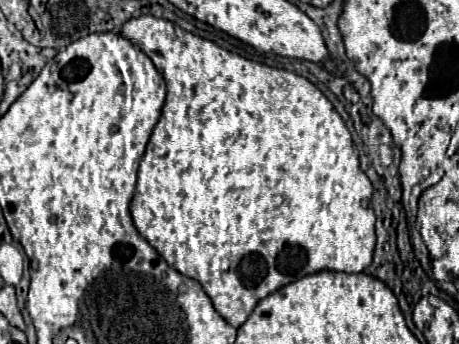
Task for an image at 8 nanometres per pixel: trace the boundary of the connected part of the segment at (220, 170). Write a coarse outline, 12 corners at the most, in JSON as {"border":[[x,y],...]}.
{"border":[[154,16],[134,226],[240,328],[372,264],[330,100]]}

